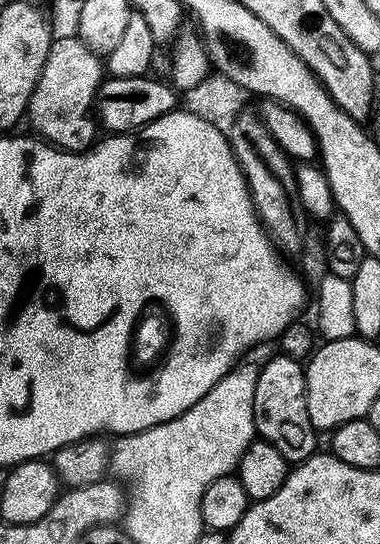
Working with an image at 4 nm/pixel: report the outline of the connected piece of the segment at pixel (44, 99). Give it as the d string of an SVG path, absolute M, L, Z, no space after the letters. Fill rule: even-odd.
M61 36L52 40L40 78L27 105L27 122L42 139L69 153L85 153L97 136L97 122L91 113L97 90L105 78L105 66L100 55L87 48L76 36Z

